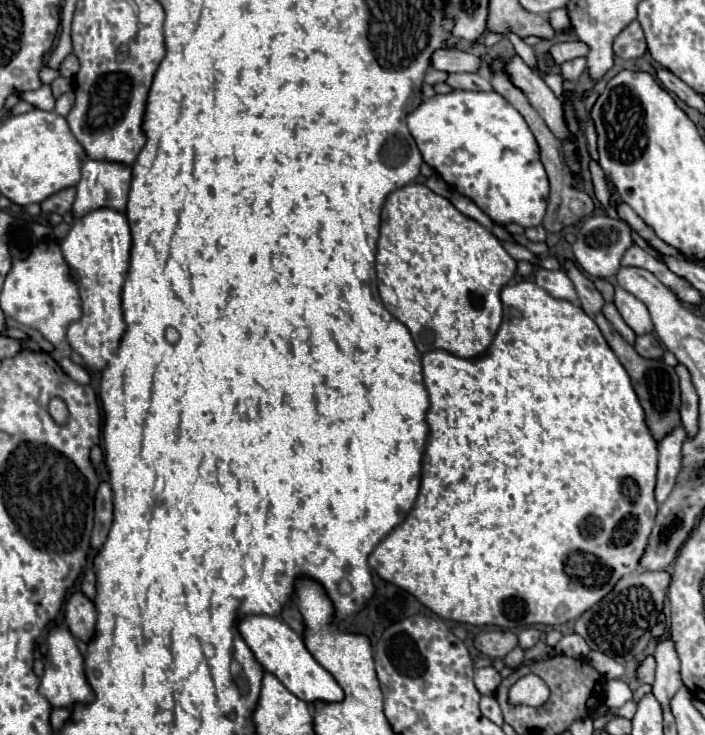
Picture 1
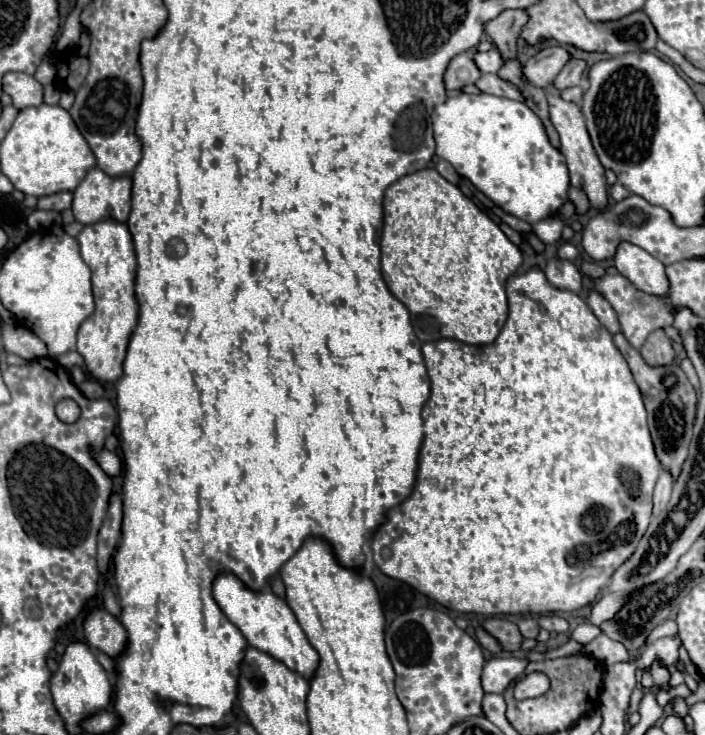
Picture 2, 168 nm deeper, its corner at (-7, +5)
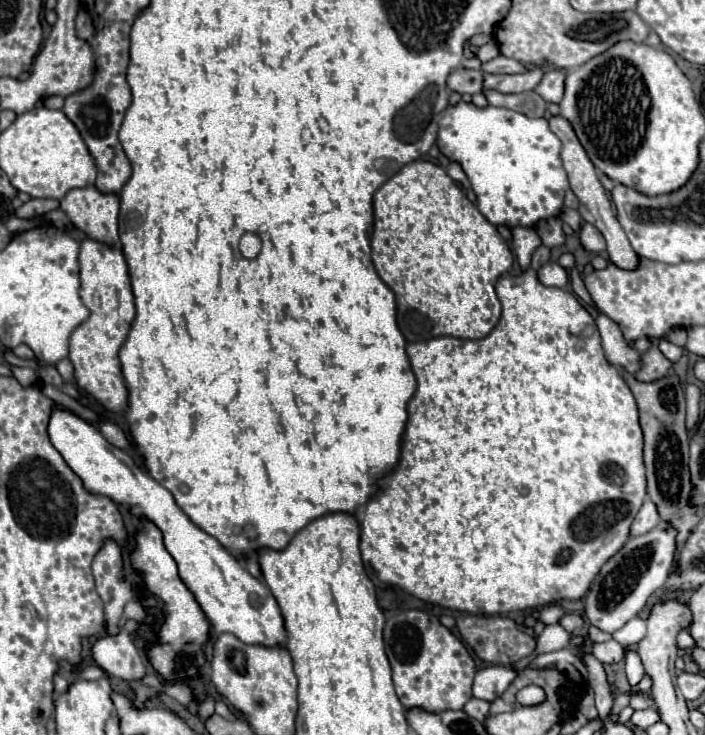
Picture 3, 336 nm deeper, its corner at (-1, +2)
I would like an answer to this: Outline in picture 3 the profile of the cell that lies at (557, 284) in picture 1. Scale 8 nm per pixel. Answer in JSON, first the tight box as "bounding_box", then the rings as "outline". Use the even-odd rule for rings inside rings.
{"bounding_box":[538,262,568,288],"outline":[[[548,262],[538,270],[538,280],[544,286],[556,286],[556,288],[564,288],[568,284],[568,274],[566,270],[558,264],[558,262]]]}

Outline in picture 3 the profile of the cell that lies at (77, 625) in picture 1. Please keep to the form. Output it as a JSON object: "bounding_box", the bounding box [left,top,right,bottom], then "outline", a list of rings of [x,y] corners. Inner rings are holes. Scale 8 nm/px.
{"bounding_box":[92,630,144,680],"outline":[[[126,630],[98,638],[92,646],[92,656],[110,676],[122,680],[138,680],[144,676],[144,660]]]}

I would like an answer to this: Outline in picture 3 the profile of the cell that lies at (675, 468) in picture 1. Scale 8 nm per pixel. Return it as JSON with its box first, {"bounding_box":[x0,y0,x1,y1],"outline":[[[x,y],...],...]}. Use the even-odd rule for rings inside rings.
{"bounding_box":[630,498,660,536],"outline":[[[646,498],[646,502],[642,504],[642,508],[640,508],[640,512],[638,512],[638,516],[636,516],[636,520],[634,520],[630,532],[632,532],[632,536],[646,534],[646,532],[650,532],[650,528],[654,528],[654,524],[658,524],[658,522],[660,522],[658,508],[656,508],[656,504],[654,504],[650,498]]]}

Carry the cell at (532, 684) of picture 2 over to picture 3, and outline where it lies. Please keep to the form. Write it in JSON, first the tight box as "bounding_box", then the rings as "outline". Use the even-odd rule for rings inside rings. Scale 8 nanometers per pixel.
{"bounding_box":[516,686,546,706],"outline":[[[526,686],[526,688],[522,688],[522,690],[516,694],[516,700],[518,700],[520,704],[526,704],[526,706],[540,704],[544,698],[546,698],[546,696],[544,696],[542,688],[538,688],[538,686]]]}

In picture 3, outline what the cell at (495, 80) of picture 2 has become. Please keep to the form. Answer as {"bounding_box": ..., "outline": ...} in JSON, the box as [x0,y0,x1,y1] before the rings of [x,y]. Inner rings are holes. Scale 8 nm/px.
{"bounding_box":[482,90,546,116],"outline":[[[482,90],[488,104],[510,108],[522,112],[526,116],[544,116],[546,102],[536,92],[522,92],[522,94],[502,94],[496,90]]]}

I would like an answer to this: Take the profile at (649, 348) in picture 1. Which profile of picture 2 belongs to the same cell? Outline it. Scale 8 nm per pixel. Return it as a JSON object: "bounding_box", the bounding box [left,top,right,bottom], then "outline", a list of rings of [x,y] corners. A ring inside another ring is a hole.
{"bounding_box":[640,329,674,367],"outline":[[[656,329],[650,333],[650,337],[646,339],[646,343],[640,349],[640,355],[644,357],[644,361],[650,367],[660,367],[660,365],[668,365],[674,361],[674,349],[672,349],[672,341],[668,339],[668,335],[662,329]]]}

